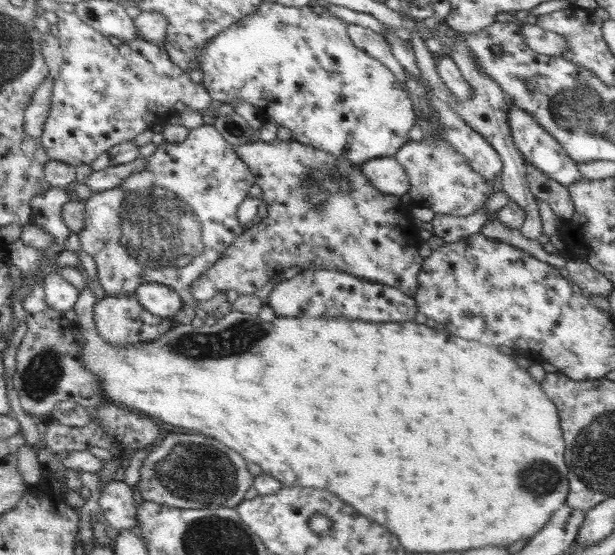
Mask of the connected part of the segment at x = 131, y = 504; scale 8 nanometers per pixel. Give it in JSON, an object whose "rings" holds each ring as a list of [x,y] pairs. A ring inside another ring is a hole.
{"rings":[[[113,479],[107,482],[99,498],[99,508],[100,519],[118,531],[137,529],[138,505],[133,486]]]}

